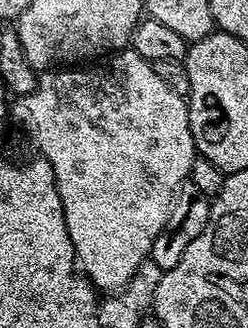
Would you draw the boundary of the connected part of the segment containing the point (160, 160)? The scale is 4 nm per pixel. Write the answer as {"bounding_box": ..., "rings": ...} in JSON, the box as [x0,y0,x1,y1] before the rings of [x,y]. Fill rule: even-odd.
{"bounding_box":[24,49,199,293],"rings":[[[131,49],[112,52],[101,62],[105,61],[106,63],[101,63],[98,67],[81,65],[76,69],[50,69],[40,72],[37,76],[37,88],[24,96],[24,99],[30,109],[30,119],[33,119],[33,135],[37,135],[37,140],[33,143],[41,143],[40,158],[49,160],[51,169],[55,173],[59,197],[63,201],[63,217],[67,221],[67,233],[71,237],[71,245],[77,254],[80,270],[98,292],[116,293],[129,284],[135,269],[139,269],[144,259],[150,258],[155,245],[155,237],[159,237],[163,225],[167,225],[173,199],[182,183],[188,180],[193,162],[199,156],[189,124],[189,105],[186,96],[175,93],[175,89],[170,89],[163,81],[163,77],[155,73],[153,64],[139,57],[139,53]]]}

